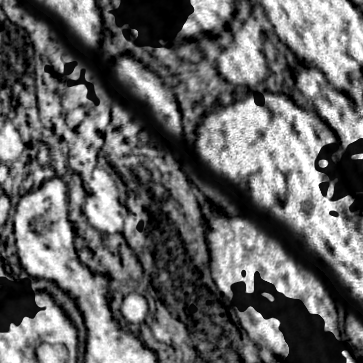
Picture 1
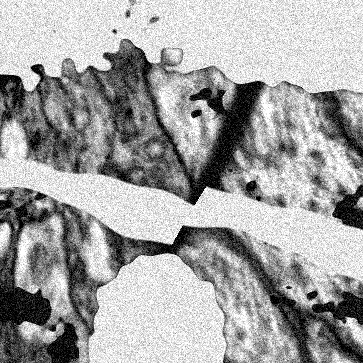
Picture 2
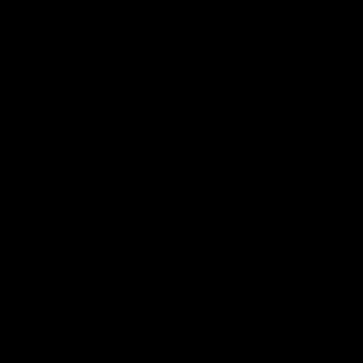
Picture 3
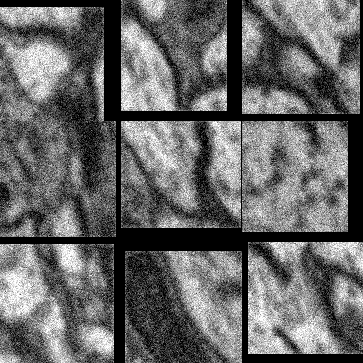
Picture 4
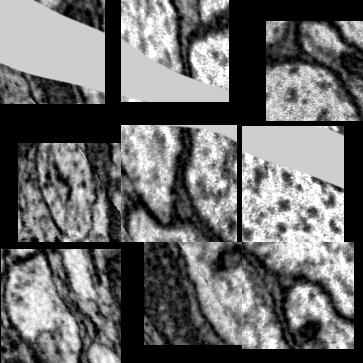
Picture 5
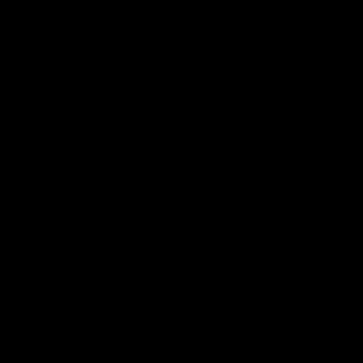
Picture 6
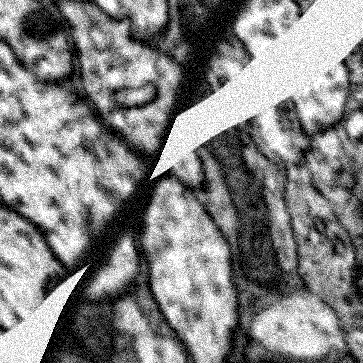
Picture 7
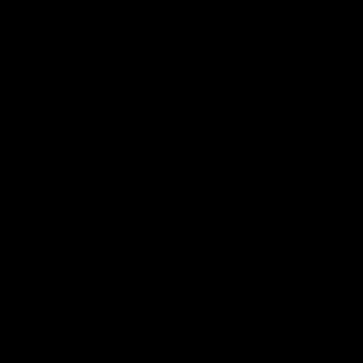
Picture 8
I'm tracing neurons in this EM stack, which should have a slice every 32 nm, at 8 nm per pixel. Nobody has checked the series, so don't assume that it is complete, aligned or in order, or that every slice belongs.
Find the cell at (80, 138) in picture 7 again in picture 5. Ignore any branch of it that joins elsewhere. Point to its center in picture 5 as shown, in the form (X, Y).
(307, 227)

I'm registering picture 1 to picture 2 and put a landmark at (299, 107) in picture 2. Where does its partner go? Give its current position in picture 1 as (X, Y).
(299, 151)

